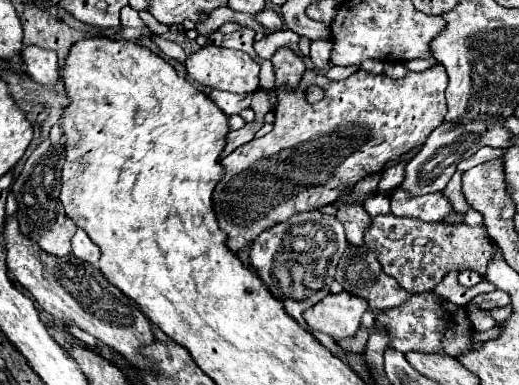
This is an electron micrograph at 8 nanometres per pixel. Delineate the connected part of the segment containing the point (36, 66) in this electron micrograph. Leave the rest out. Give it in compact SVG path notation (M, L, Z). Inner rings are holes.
M25 47L23 63L29 77L41 85L51 85L59 79L59 59L55 51L45 51L41 47Z

